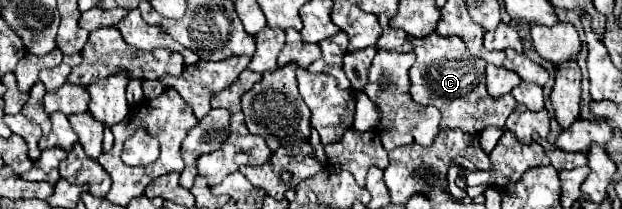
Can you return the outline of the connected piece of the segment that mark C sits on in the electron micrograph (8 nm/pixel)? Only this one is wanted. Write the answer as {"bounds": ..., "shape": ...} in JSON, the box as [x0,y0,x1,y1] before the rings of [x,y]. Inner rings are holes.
{"bounds":[409,33,517,133],"shape":[[[431,33],[425,39],[409,39],[415,47],[417,61],[411,67],[411,95],[419,105],[433,105],[441,111],[441,129],[461,129],[465,133],[481,133],[487,127],[503,129],[507,115],[513,113],[517,101],[513,95],[493,99],[485,89],[485,61],[469,55],[465,43],[457,37],[441,37]]]}

